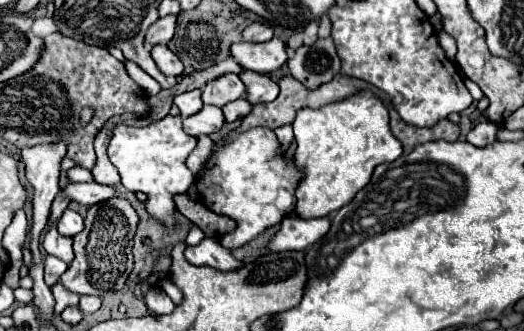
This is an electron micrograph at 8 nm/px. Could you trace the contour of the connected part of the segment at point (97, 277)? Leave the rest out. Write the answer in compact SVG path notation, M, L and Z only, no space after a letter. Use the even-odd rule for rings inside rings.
M113 196L105 202L89 206L87 216L85 216L85 228L73 236L75 258L69 264L69 268L59 258L53 258L49 254L45 256L45 282L47 282L47 286L53 286L61 278L61 284L75 294L103 296L111 290L123 290L125 282L133 270L131 248L133 248L137 224L139 224L139 216L133 210L133 206L129 204L129 200L125 200L125 198Z

